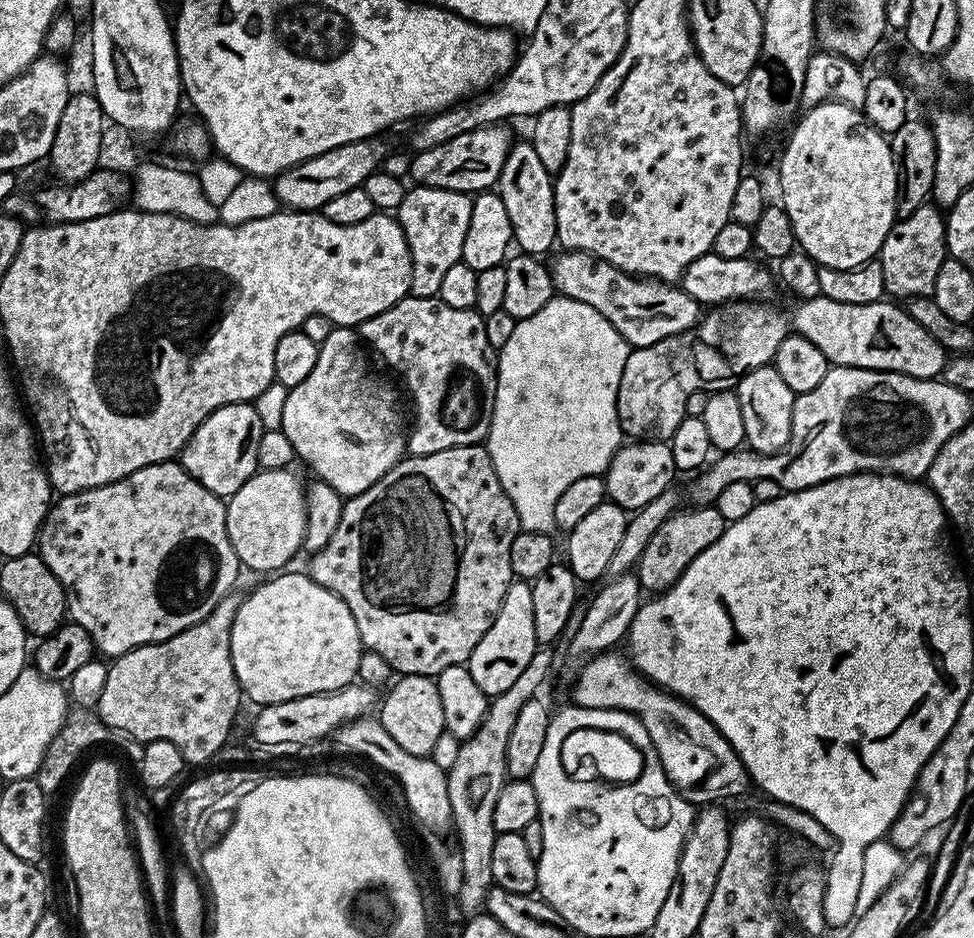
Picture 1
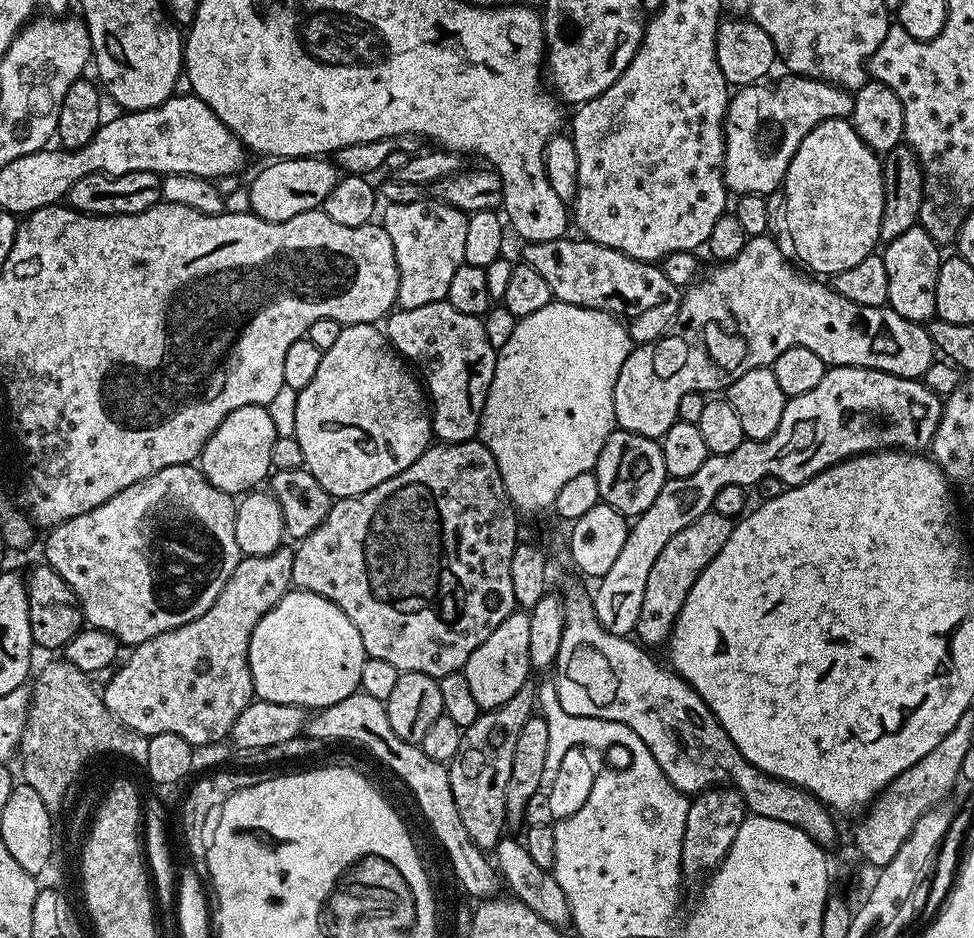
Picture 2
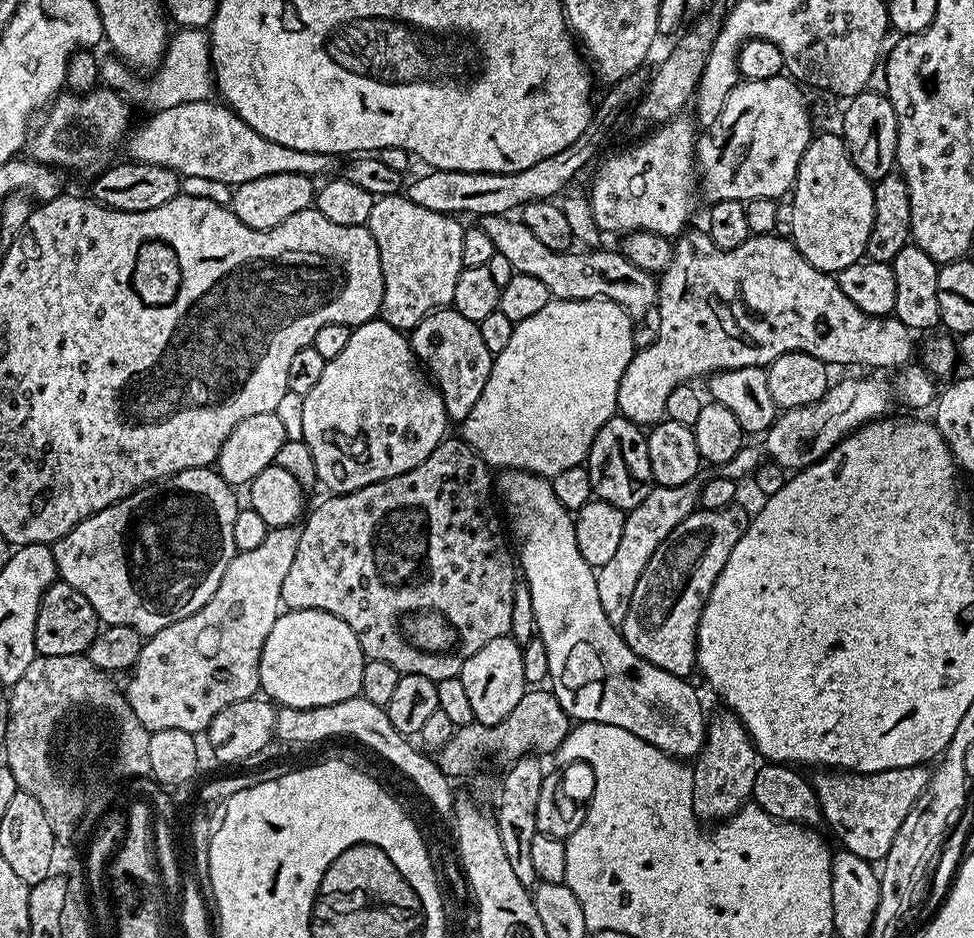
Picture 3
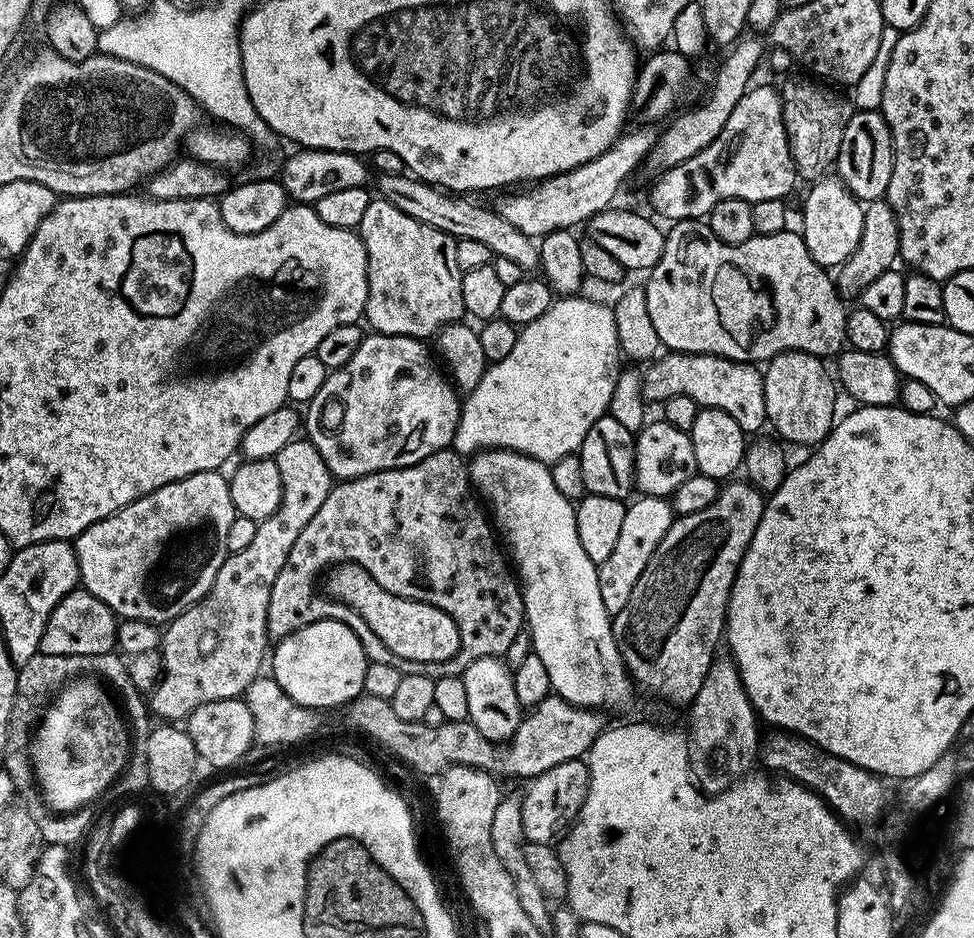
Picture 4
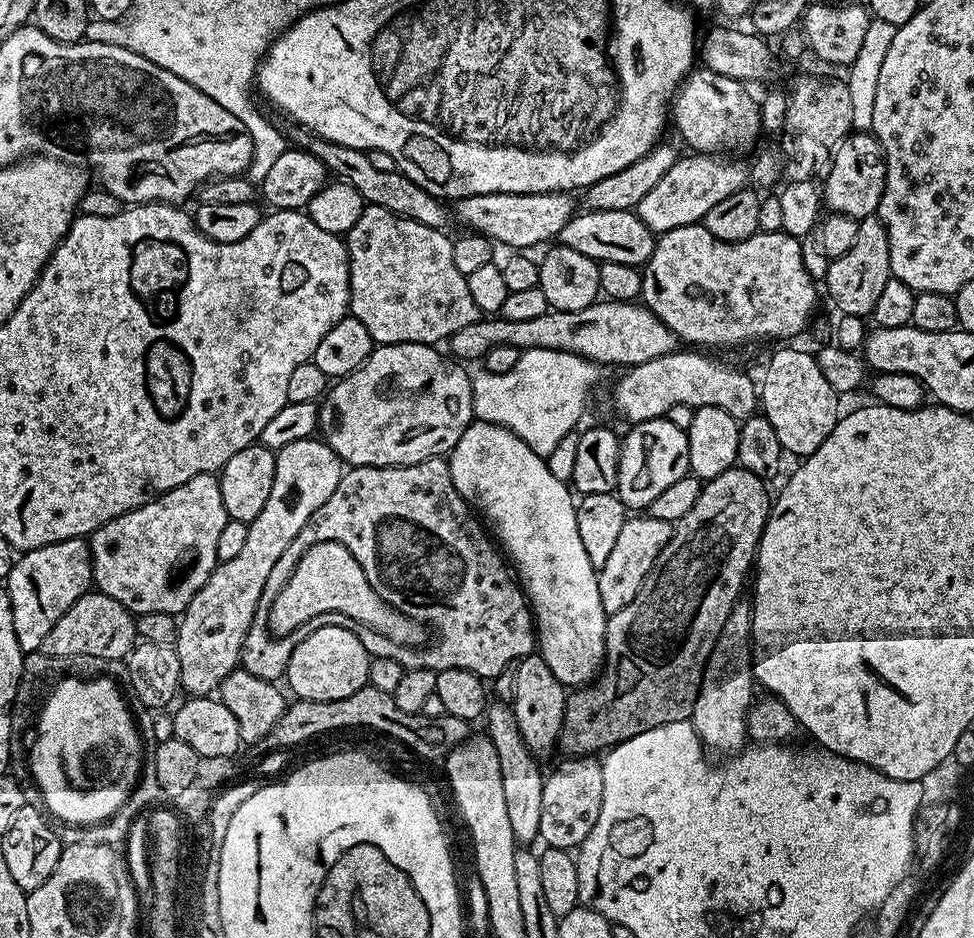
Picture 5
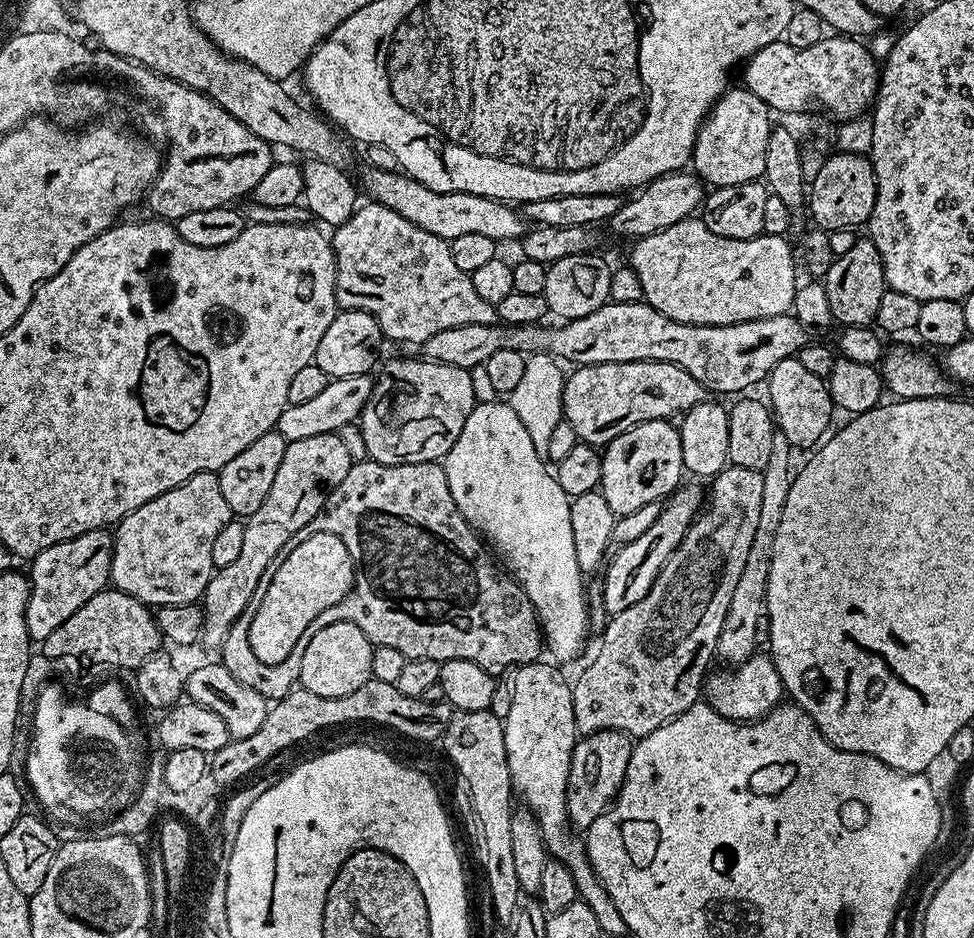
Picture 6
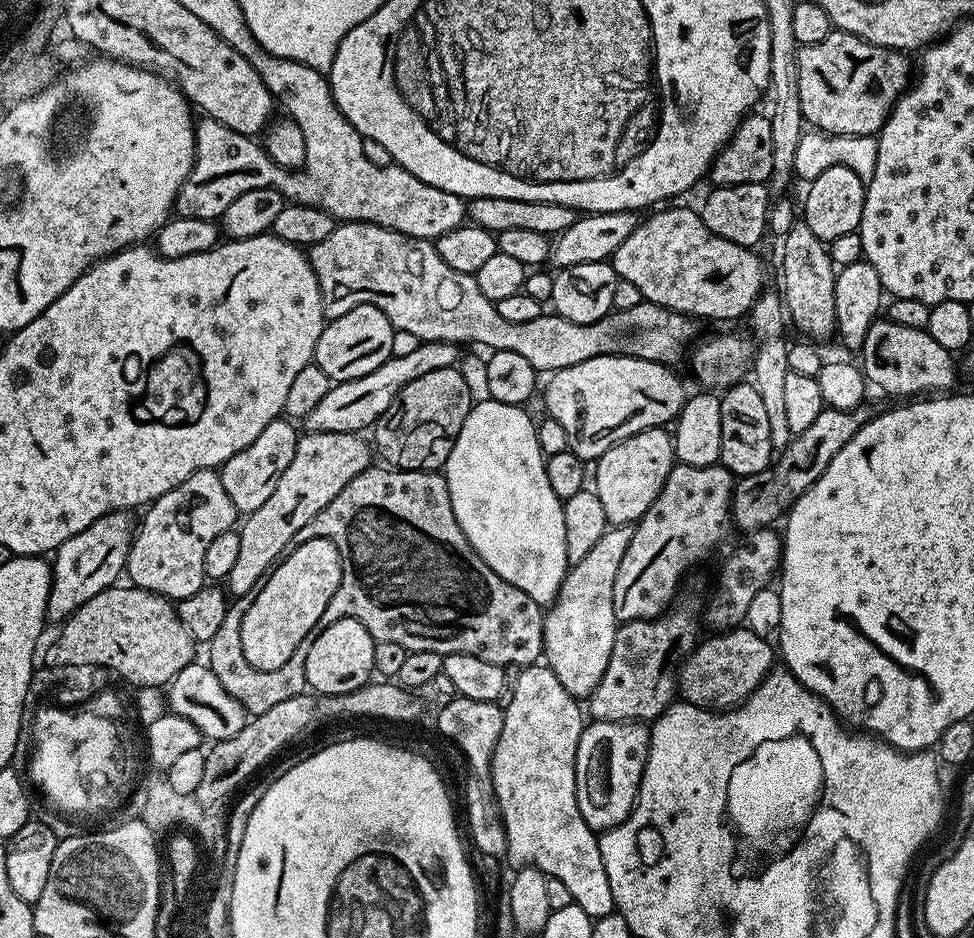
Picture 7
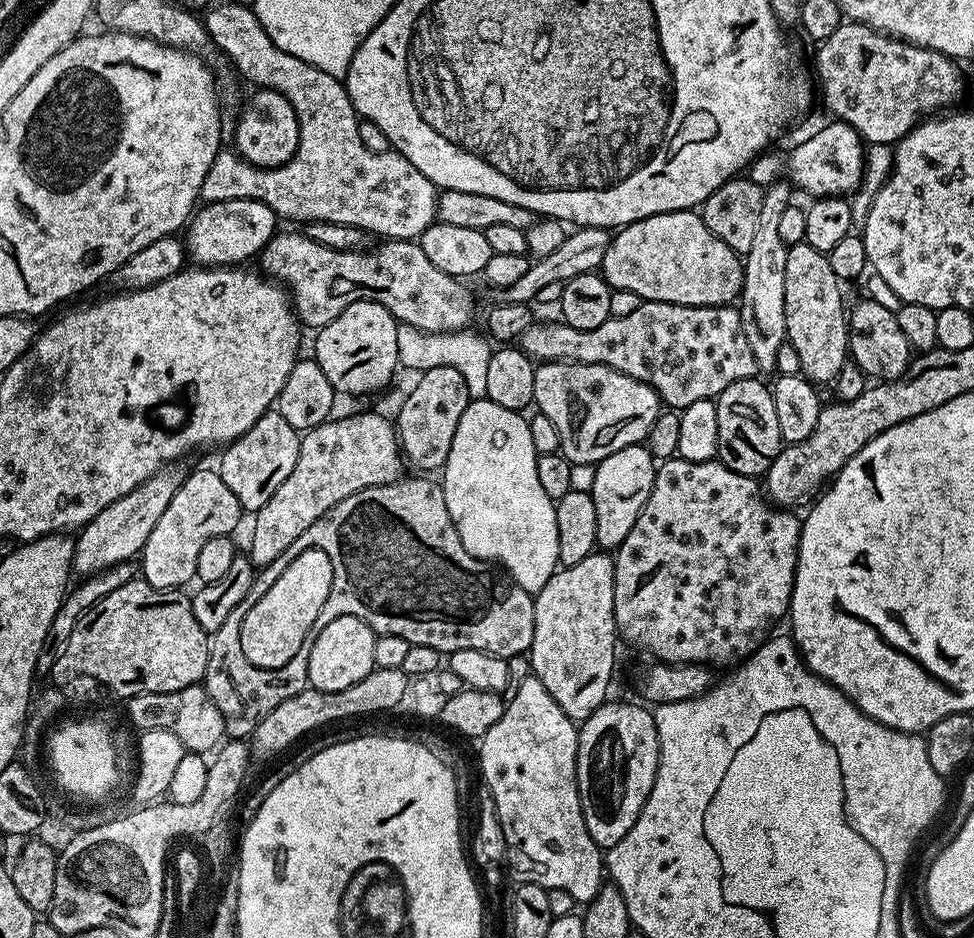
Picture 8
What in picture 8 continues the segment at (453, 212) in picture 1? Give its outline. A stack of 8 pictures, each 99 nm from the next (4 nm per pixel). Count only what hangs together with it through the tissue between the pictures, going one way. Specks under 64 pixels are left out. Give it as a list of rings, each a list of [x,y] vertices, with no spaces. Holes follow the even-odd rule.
[[[277,231],[271,242],[263,248],[258,257],[259,267],[265,277],[279,282],[290,293],[292,306],[296,315],[305,329],[319,330],[324,328],[346,306],[350,306],[359,300],[373,300],[386,310],[401,324],[416,326],[418,330],[428,332],[457,331],[459,328],[467,328],[472,320],[472,296],[463,288],[461,281],[450,274],[442,274],[438,266],[430,263],[430,258],[422,254],[419,243],[411,240],[385,239],[377,243],[373,252],[368,250],[330,250],[330,246],[322,246],[314,242],[310,237],[304,235],[303,231],[284,232]],[[646,300],[641,302],[638,306],[638,310],[626,314],[626,318],[614,318],[613,316],[609,316],[608,320],[602,322],[600,326],[592,330],[578,330],[575,329],[574,326],[563,322],[557,322],[557,324],[540,324],[540,322],[534,322],[521,334],[518,347],[521,348],[526,355],[531,356],[533,361],[536,362],[563,360],[574,364],[601,364],[602,366],[610,366],[622,374],[633,376],[649,384],[649,386],[660,395],[661,401],[672,410],[683,410],[686,406],[693,404],[693,402],[718,397],[722,394],[722,390],[726,390],[726,386],[730,386],[739,380],[753,379],[758,372],[754,350],[750,350],[750,342],[746,342],[746,330],[742,330],[742,318],[740,317],[739,311],[732,306],[702,306],[701,308],[695,308],[694,306],[682,306],[681,304],[671,304],[670,302]]]

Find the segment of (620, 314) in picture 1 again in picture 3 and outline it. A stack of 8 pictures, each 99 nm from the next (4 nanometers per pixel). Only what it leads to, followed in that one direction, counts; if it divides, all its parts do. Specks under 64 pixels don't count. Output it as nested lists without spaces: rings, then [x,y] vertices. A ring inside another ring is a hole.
[[[511,215],[479,217],[478,227],[494,242],[496,252],[510,262],[513,273],[530,274],[547,286],[558,300],[613,300],[627,310],[633,321],[640,319],[658,304],[658,280],[655,275],[630,262],[623,251],[556,251],[536,238],[527,226]]]

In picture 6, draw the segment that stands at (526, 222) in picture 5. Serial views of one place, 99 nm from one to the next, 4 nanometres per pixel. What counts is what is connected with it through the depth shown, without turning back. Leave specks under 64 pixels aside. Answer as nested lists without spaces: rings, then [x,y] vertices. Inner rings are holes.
[[[377,168],[365,171],[364,188],[368,191],[369,201],[402,214],[406,222],[414,222],[422,230],[434,234],[439,240],[451,242],[461,234],[486,234],[486,238],[497,242],[503,240],[519,241],[526,231],[526,224],[511,203],[492,200],[488,196],[479,196],[469,192],[439,192],[430,190],[422,182],[412,179],[403,171],[383,172]]]

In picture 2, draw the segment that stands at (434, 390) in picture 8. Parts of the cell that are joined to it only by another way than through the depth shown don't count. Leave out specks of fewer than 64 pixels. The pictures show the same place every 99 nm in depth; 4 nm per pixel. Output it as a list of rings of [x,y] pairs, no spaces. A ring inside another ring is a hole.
[[[376,324],[343,325],[338,334],[337,341],[334,342],[334,346],[323,349],[324,357],[322,362],[318,362],[318,371],[314,373],[310,386],[306,386],[297,394],[294,436],[298,446],[302,446],[304,467],[308,469],[310,474],[314,474],[314,478],[318,478],[320,485],[333,498],[361,496],[366,494],[366,490],[374,490],[374,486],[382,486],[382,482],[386,482],[386,478],[394,478],[394,474],[402,474],[402,470],[406,470],[406,466],[414,466],[414,462],[418,462],[418,458],[422,458],[422,454],[430,447],[434,440],[430,408],[426,403],[426,392],[422,387],[421,381],[415,375],[412,377],[408,373],[409,365],[404,357],[392,347],[387,335],[381,329],[379,332],[378,329],[379,327]]]

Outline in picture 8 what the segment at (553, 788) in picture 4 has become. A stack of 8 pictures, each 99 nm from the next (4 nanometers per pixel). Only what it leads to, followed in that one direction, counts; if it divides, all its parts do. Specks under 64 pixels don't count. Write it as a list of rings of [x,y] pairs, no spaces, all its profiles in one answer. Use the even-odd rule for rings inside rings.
[[[606,702],[594,710],[594,714],[590,714],[590,718],[579,725],[576,738],[576,785],[582,814],[590,838],[594,838],[601,850],[613,848],[622,842],[622,838],[626,838],[626,834],[630,834],[630,826],[638,822],[638,814],[642,806],[646,806],[646,798],[650,798],[650,790],[660,765],[660,739],[655,715],[643,703],[612,703]]]

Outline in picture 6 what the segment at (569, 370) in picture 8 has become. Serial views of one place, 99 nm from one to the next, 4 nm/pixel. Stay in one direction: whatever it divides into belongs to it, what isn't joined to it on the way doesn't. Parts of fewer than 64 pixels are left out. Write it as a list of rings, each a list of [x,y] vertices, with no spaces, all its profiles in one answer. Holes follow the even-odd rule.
[[[628,361],[625,364],[596,364],[569,371],[564,382],[563,419],[574,426],[577,441],[605,446],[623,432],[647,420],[667,420],[689,412],[705,399],[706,389],[682,370],[662,361]]]

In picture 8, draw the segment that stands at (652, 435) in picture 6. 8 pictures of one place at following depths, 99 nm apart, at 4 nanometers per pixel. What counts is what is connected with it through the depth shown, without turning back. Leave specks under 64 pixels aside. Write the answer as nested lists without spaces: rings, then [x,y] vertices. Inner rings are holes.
[[[639,444],[623,447],[595,465],[594,486],[590,493],[594,498],[594,511],[598,521],[596,542],[601,549],[619,548],[626,534],[630,534],[634,522],[638,522],[638,514],[642,514],[642,506],[646,506],[646,498],[650,498],[657,467],[652,452],[645,445]]]

